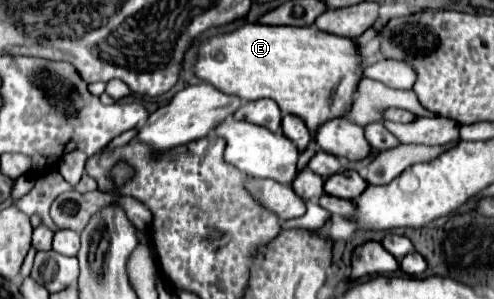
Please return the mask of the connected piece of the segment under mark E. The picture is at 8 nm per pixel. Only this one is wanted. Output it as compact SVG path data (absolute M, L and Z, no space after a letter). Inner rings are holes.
M245 24L237 28L231 34L219 34L201 44L199 58L197 58L197 76L215 88L235 94L241 100L261 100L271 98L279 104L283 114L295 114L299 116L309 132L313 134L311 144L303 154L299 154L297 172L307 168L311 156L315 156L315 128L319 124L325 124L327 120L341 118L347 110L347 106L353 100L353 92L361 80L361 52L357 44L351 38L343 36L331 36L327 32L315 30L313 26L265 26L265 24Z

